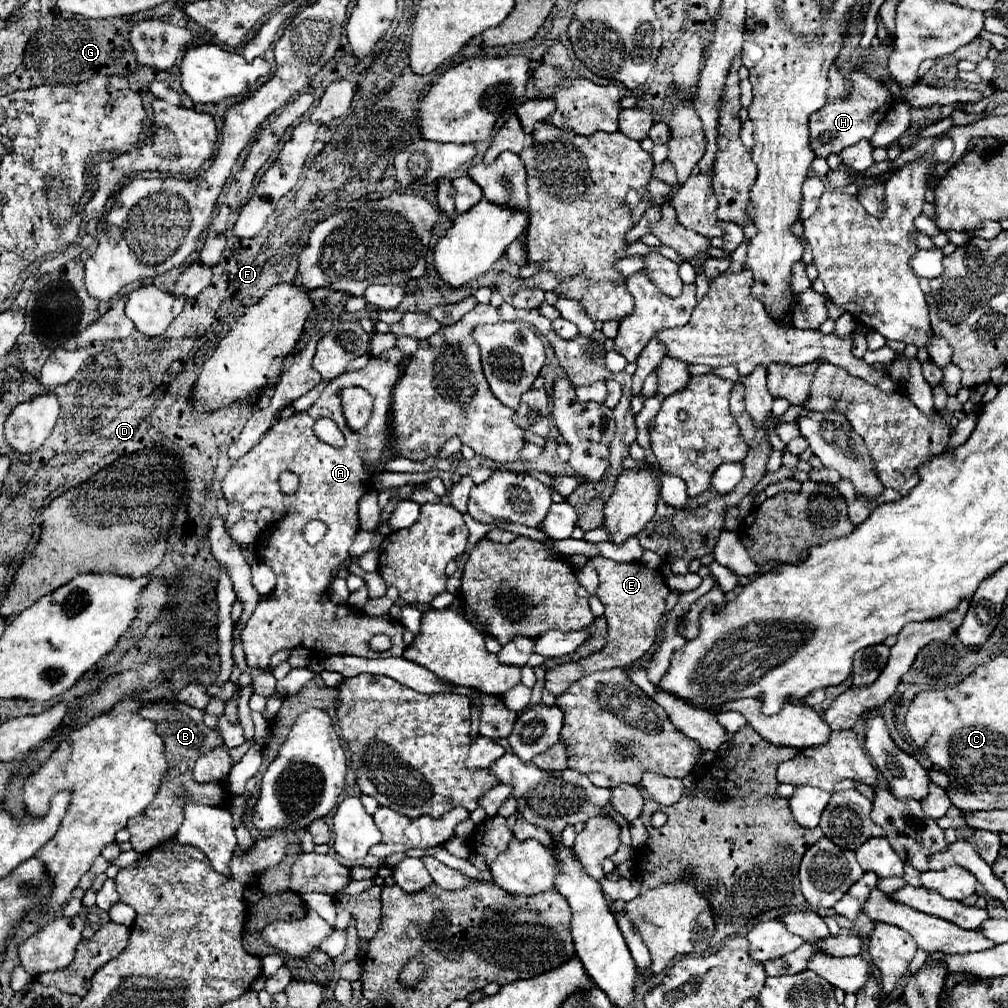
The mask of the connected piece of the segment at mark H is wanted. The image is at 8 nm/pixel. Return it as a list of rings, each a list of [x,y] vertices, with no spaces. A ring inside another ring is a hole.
[[[855,69],[851,75],[853,89],[849,93],[849,99],[835,99],[827,101],[823,109],[815,111],[809,117],[809,133],[811,133],[811,149],[815,157],[827,159],[831,153],[841,153],[845,147],[855,145],[861,139],[869,139],[877,125],[883,121],[887,111],[893,107],[893,99],[889,91],[875,79],[867,77],[865,71]]]

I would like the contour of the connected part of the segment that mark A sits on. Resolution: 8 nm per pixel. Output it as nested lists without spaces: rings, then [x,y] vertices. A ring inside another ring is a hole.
[[[389,349],[379,357],[371,357],[367,367],[361,371],[335,377],[307,411],[295,413],[289,419],[277,419],[263,439],[247,455],[237,459],[227,471],[221,485],[223,497],[227,501],[239,503],[247,511],[258,512],[262,508],[269,508],[283,513],[281,519],[269,529],[261,531],[257,539],[257,557],[275,571],[277,585],[267,599],[259,601],[255,613],[243,627],[241,639],[249,667],[265,669],[275,651],[293,649],[299,645],[311,649],[314,655],[327,653],[368,659],[403,655],[405,643],[399,621],[355,615],[349,607],[331,603],[325,593],[333,571],[337,571],[339,565],[345,565],[349,559],[349,545],[359,531],[357,503],[363,493],[367,493],[373,479],[371,467],[377,461],[393,455],[389,449],[389,409],[393,387],[401,375],[403,359],[405,355],[399,349]],[[345,387],[363,387],[375,401],[371,421],[359,433],[347,427],[341,411],[341,391]],[[321,417],[329,417],[337,423],[345,435],[345,447],[335,449],[315,437],[313,425]],[[283,471],[293,471],[299,477],[299,489],[291,495],[279,489],[279,475]],[[311,519],[321,519],[329,527],[323,541],[313,547],[303,539],[303,527]],[[383,633],[391,639],[391,649],[383,653],[371,651],[371,637]]]

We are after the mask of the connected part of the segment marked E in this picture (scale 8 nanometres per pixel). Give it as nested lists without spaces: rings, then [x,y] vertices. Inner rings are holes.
[[[595,557],[589,563],[599,573],[599,587],[595,595],[605,605],[605,621],[607,621],[609,639],[601,651],[573,663],[563,663],[547,671],[545,687],[555,697],[561,695],[573,681],[585,675],[591,675],[603,669],[613,669],[613,667],[629,667],[635,659],[645,655],[647,649],[653,645],[657,621],[665,611],[665,599],[669,595],[669,587],[665,585],[665,577],[657,569],[647,569],[641,563],[617,563],[605,557]]]

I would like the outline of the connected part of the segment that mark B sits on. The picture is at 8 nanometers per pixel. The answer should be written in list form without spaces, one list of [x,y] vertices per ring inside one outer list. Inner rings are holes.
[[[161,699],[161,701],[153,701],[151,705],[143,705],[139,709],[139,715],[157,725],[157,733],[161,735],[161,739],[165,743],[165,757],[169,763],[169,769],[161,781],[161,787],[155,795],[155,801],[139,817],[131,817],[131,821],[127,823],[133,849],[139,855],[143,855],[149,849],[167,841],[169,837],[175,837],[175,833],[183,821],[183,799],[181,799],[181,795],[183,797],[187,795],[191,801],[203,803],[203,805],[225,805],[229,799],[229,793],[221,783],[197,783],[191,777],[191,767],[197,761],[197,757],[203,751],[211,751],[211,749],[223,745],[221,735],[203,723],[203,713],[199,709],[185,705],[185,703],[179,703],[179,701]]]

